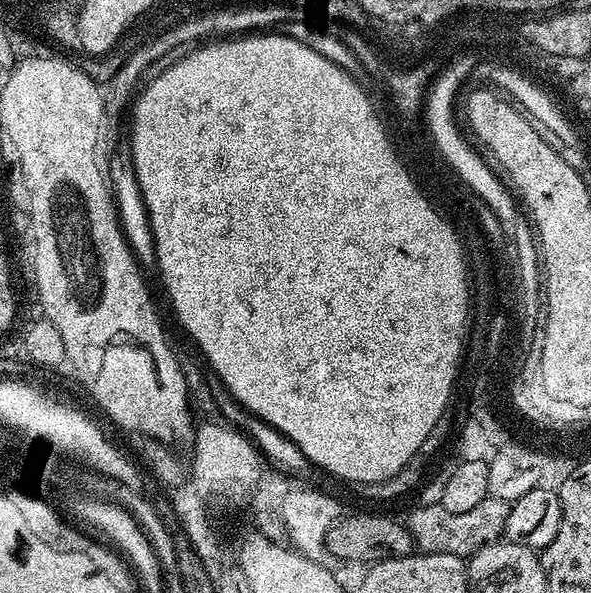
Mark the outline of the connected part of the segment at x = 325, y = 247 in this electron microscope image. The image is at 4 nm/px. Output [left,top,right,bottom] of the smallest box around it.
[128,34,472,484]

